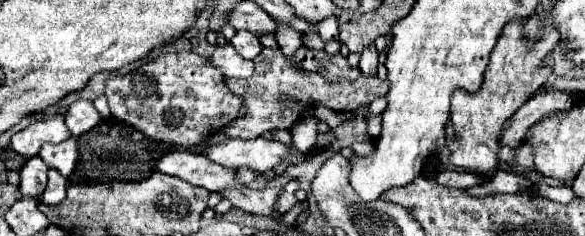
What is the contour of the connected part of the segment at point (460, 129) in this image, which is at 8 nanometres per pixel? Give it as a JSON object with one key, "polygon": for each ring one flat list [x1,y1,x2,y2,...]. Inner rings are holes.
{"polygon":[[518,17,508,21,502,37,498,39,488,69,484,73,484,81,478,91,468,93,464,89,456,89,452,95,452,125,458,139,458,151,452,151,448,157,450,165,458,165,468,171,488,173,498,165,498,137,500,129,524,103,526,99,546,83,552,73,550,65,544,65,544,59,554,51,560,41,560,33,552,27,544,27,540,39,532,41,524,35,524,25,530,17]]}

